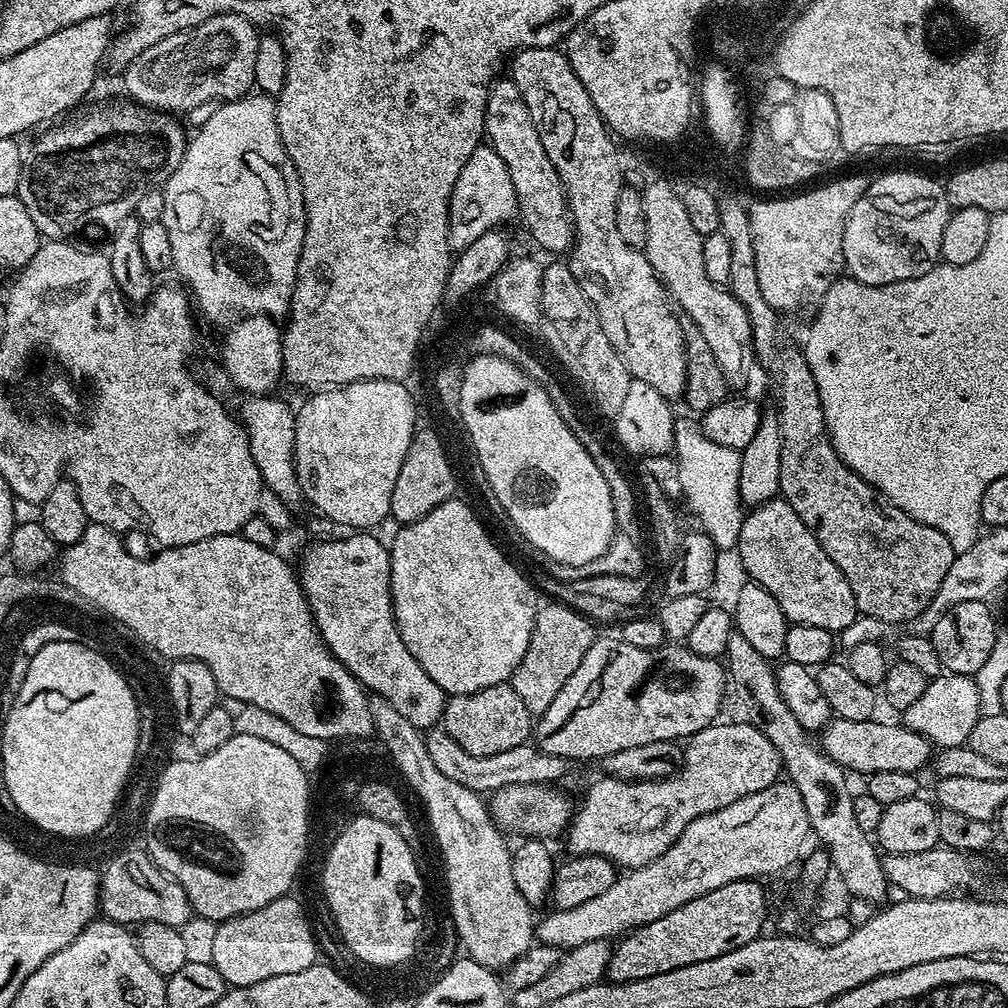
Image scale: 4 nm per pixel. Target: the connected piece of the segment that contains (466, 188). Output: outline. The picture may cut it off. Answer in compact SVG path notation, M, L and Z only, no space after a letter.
M491 146L476 148L461 169L450 198L448 217L453 249L462 250L470 246L470 242L482 238L482 234L490 230L499 229L503 220L510 219L512 215L515 217L517 212L514 182L510 182L506 162Z

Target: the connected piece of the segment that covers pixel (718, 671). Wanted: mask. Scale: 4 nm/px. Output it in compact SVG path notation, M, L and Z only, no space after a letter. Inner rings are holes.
M601 635L592 643L590 650L586 650L586 658L582 658L582 663L578 665L578 670L574 670L574 674L570 674L566 686L562 686L562 690L558 690L554 702L550 702L550 706L546 706L546 710L535 721L534 740L540 751L558 758L566 758L569 762L576 762L576 760L599 762L610 754L618 754L618 750L630 750L634 746L646 746L650 742L683 741L685 738L693 736L698 730L708 728L719 717L716 715L719 714L720 707L724 704L724 680L726 684L726 668L719 659L702 658L691 652L686 646L638 650L634 646L626 646L626 642L615 635L612 636Z

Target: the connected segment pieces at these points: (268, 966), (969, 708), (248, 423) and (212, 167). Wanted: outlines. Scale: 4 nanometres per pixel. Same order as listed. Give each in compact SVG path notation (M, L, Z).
M295 895L280 896L274 902L270 902L266 906L262 906L262 910L254 910L250 914L242 914L235 916L229 920L219 921L216 925L216 933L214 934L214 946L212 947L212 965L218 970L218 974L222 974L225 985L233 988L245 988L246 986L254 986L254 982L266 982L266 978L278 978L278 974L298 974L298 970L306 970L311 964L317 963L316 956L316 936L312 933L312 924L308 921L308 916L304 913L304 908L295 900Z
M941 674L929 679L922 698L913 702L902 714L905 728L922 734L937 749L967 744L974 722L981 718L980 695L975 679L971 676L953 676Z
M252 394L244 398L238 411L241 423L247 430L251 453L258 466L261 483L267 491L277 494L290 506L303 501L301 484L298 482L296 463L293 462L295 411L284 401L268 394Z
M249 94L240 100L221 103L205 124L195 129L194 134L196 137L193 135L189 139L182 162L178 162L178 170L174 170L174 174L168 176L162 188L166 202L163 221L166 230L170 233L170 247L174 249L172 268L185 280L183 283L186 285L199 315L201 312L212 324L228 326L246 316L283 317L292 307L292 291L296 285L300 242L306 217L304 215L304 195L300 193L300 179L295 166L290 162L290 158L282 146L282 134L278 130L276 121L276 100L263 94Z

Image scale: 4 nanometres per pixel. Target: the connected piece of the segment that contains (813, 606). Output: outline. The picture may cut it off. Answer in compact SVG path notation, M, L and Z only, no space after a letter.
M777 498L755 505L745 515L740 538L735 541L734 548L740 551L740 564L748 575L745 577L751 583L762 586L762 590L770 590L770 594L774 594L789 625L822 626L822 630L838 634L843 628L850 626L850 622L856 620L858 613L850 582L846 582L842 570L838 570L838 566L834 566L826 550L822 550L816 535L808 529L806 522L802 522L802 518L798 518L798 514L794 514L794 510L784 499Z

